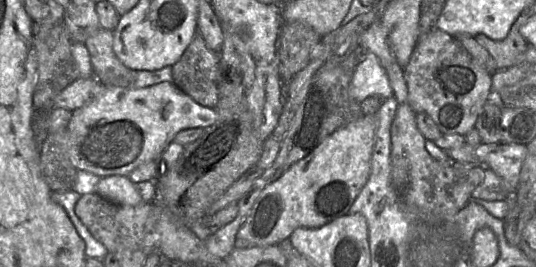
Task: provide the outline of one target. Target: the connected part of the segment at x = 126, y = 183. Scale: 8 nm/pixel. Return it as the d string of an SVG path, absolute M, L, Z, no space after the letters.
M128 176L102 177L95 192L105 199L121 205L135 206L144 201L135 183Z

